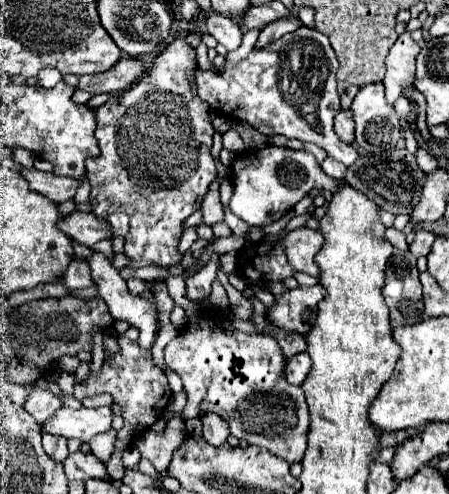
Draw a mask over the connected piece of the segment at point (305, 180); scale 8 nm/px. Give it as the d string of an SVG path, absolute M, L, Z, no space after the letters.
M266 146L254 154L254 160L234 160L232 162L232 186L234 194L230 200L232 212L250 226L266 226L280 220L292 210L314 186L324 188L334 194L338 180L324 174L316 158L306 150L292 150L282 146Z

